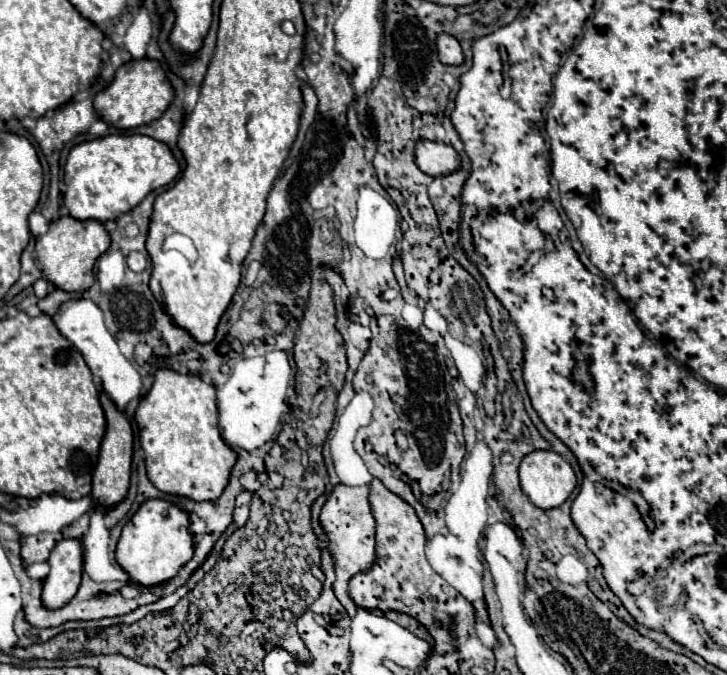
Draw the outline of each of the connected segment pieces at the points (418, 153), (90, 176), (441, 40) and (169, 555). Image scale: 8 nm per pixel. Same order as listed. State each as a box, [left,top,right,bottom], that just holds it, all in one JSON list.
[[415,141,461,177],[63,135,179,223],[437,35,463,65],[115,499,195,587]]

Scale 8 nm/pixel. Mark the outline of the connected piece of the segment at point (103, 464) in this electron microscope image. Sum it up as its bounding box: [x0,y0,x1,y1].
[93,391,133,507]

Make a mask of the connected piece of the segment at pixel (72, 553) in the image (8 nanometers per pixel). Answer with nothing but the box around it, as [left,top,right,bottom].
[43,539,83,609]

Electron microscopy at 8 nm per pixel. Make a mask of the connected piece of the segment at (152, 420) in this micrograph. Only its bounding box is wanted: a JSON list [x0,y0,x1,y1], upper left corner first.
[135,369,237,501]

